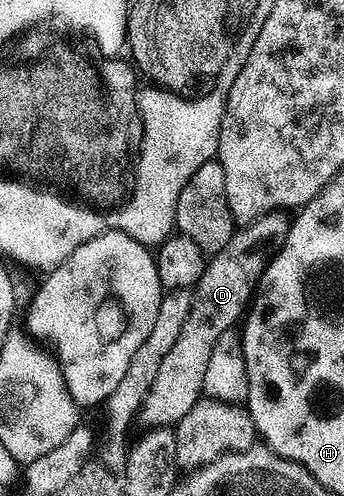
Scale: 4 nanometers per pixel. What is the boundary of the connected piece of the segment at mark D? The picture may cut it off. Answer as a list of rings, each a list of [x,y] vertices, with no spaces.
[[[280,210],[264,213],[257,220],[237,227],[230,242],[226,242],[222,250],[211,253],[202,278],[191,289],[190,314],[186,314],[186,322],[182,322],[174,346],[170,346],[166,358],[162,358],[148,393],[140,403],[138,420],[145,424],[145,429],[175,426],[204,396],[210,350],[214,350],[214,342],[222,338],[224,332],[235,329],[247,313],[266,266],[286,242],[290,220],[284,216],[287,215]]]

